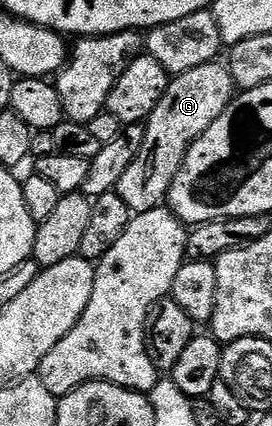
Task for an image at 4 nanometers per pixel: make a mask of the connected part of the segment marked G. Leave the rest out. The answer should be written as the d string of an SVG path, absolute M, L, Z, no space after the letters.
M217 61L198 65L198 69L190 69L186 73L175 76L169 82L162 101L158 101L158 109L150 113L143 124L145 140L138 150L134 161L122 174L115 192L122 201L137 215L154 210L168 198L174 177L178 177L178 169L182 169L182 161L202 133L222 117L222 113L231 105L238 88L223 62Z

